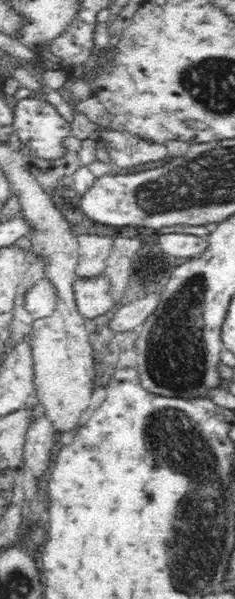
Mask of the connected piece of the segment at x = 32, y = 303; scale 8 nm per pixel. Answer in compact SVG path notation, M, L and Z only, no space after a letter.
M45 277L34 286L24 288L21 294L25 310L35 320L52 316L57 308L57 293Z

